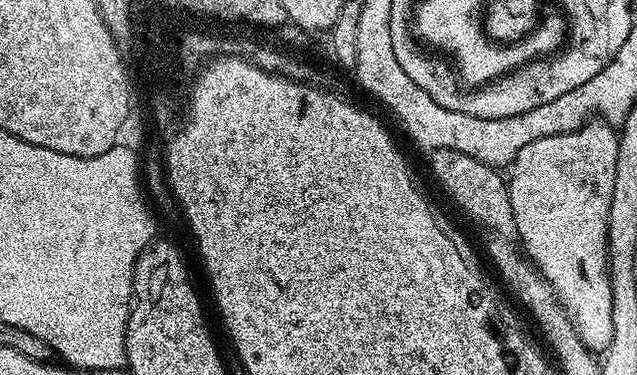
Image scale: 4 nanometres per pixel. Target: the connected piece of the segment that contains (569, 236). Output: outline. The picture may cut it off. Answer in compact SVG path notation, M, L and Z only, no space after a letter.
M586 122L574 132L556 134L548 138L536 138L536 142L528 142L524 150L516 154L513 164L508 168L508 187L510 189L510 201L512 202L512 218L517 239L522 239L526 247L525 255L532 258L542 277L554 287L554 293L562 303L562 309L573 322L578 337L582 339L582 345L590 349L591 353L605 353L606 348L612 342L612 286L610 285L610 265L608 263L608 249L606 235L608 234L608 214L612 206L611 185L616 184L616 154L618 153L618 132L605 122Z

